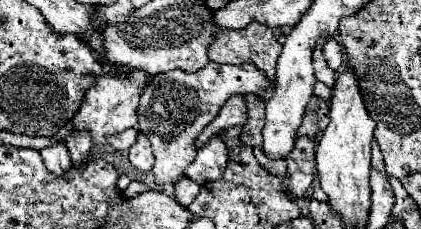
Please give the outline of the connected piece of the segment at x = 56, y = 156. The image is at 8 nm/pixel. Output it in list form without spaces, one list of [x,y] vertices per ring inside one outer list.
[[[51,144],[51,148],[43,148],[39,152],[45,166],[51,168],[51,172],[55,172],[57,176],[65,176],[65,172],[71,168],[71,158],[65,144]]]

